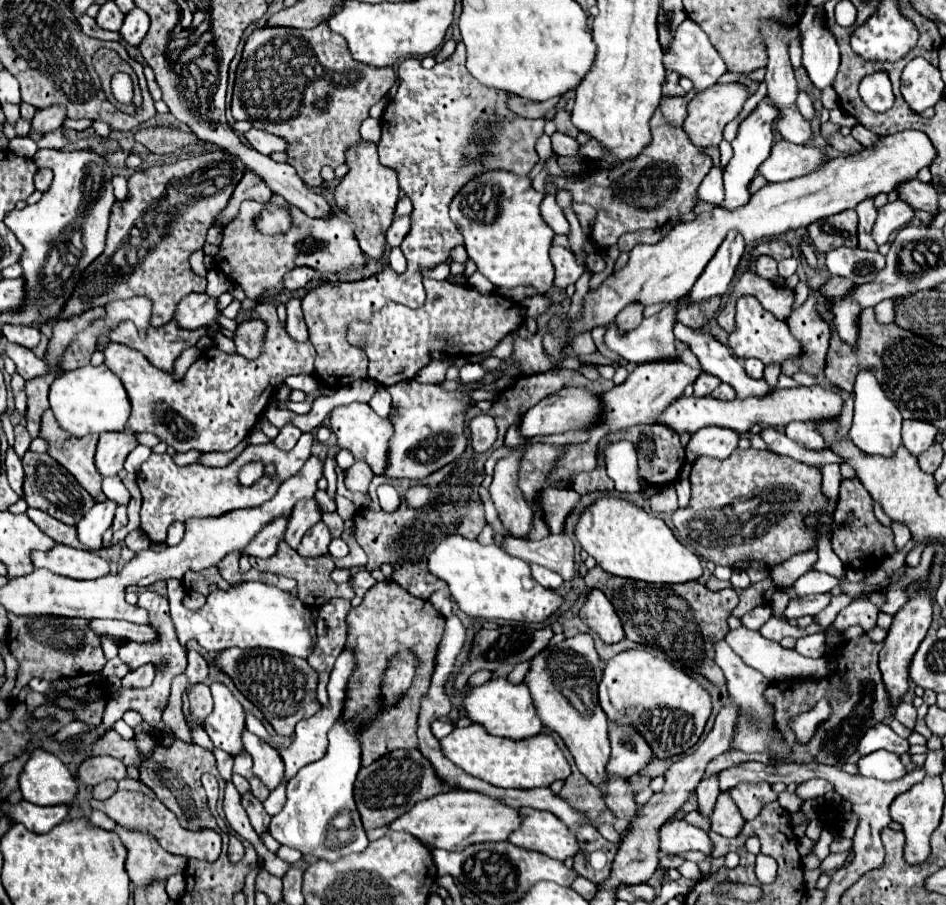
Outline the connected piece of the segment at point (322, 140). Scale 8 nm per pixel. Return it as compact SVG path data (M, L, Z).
M327 22L311 30L301 28L257 28L245 42L243 58L237 66L235 90L233 90L233 118L257 118L251 124L275 136L283 136L287 142L287 164L291 164L299 178L317 188L323 184L321 168L337 168L345 162L345 150L361 142L359 126L369 118L369 108L387 96L395 84L393 68L369 68L353 62L347 40L341 34L329 30Z

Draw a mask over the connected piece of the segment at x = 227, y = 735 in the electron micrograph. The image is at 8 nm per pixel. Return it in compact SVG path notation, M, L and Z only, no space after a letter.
M211 684L211 694L215 708L205 720L205 732L213 740L215 748L225 750L231 756L239 756L245 750L241 740L245 730L245 712L223 684Z

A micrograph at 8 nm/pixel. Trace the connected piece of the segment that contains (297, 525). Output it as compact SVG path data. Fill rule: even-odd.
M305 498L301 502L297 502L295 510L289 516L289 526L285 532L285 542L291 548L297 548L301 544L301 538L305 536L305 532L309 528L313 528L313 524L321 522L321 506L315 498Z

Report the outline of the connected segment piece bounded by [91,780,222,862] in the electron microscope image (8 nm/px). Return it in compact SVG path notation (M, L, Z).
M125 780L119 782L117 792L111 798L107 798L103 802L91 800L91 808L97 808L97 810L105 812L119 826L153 834L159 840L159 844L167 852L171 852L175 856L185 856L185 858L197 858L197 860L213 862L220 855L222 840L218 833L210 829L190 831L181 827L177 818L175 818L175 814L171 810L167 810L155 796L145 796L145 794L129 790L129 788L125 790Z

